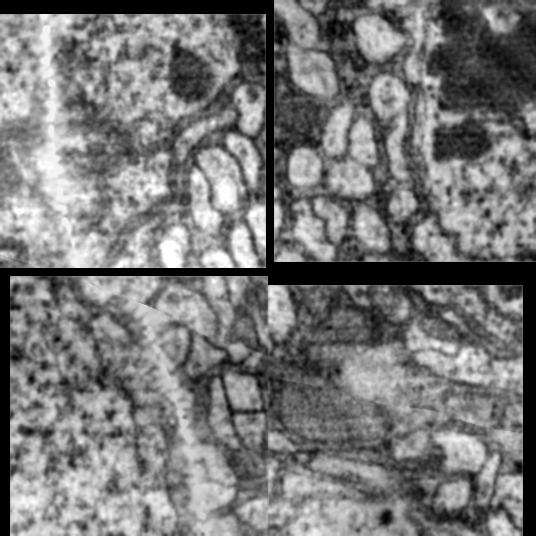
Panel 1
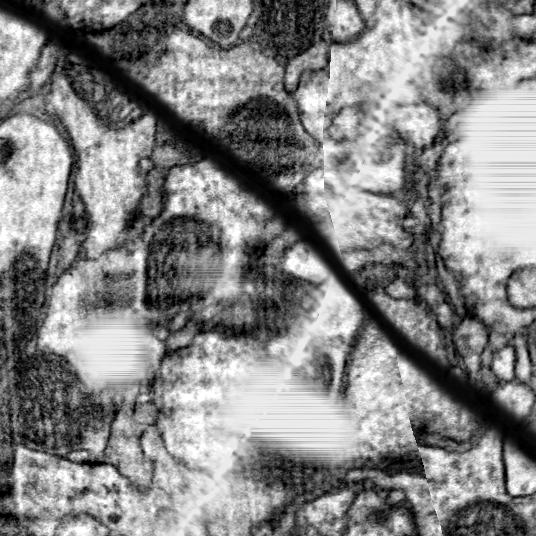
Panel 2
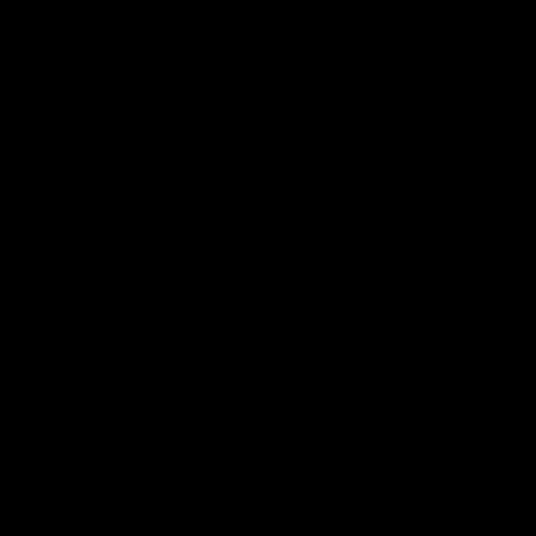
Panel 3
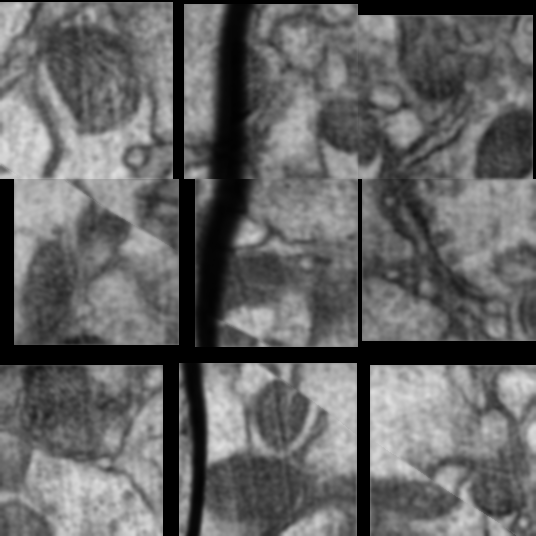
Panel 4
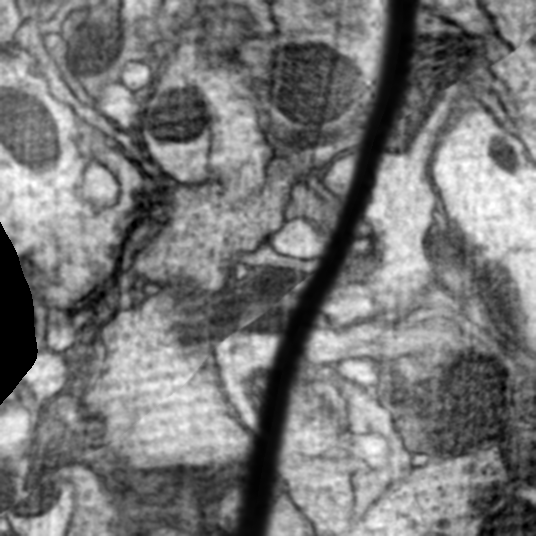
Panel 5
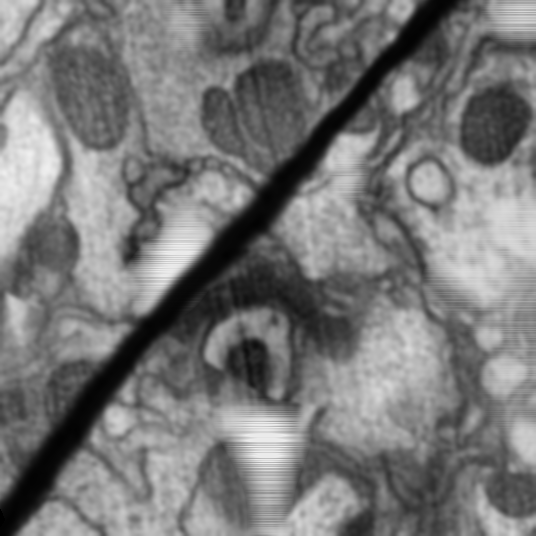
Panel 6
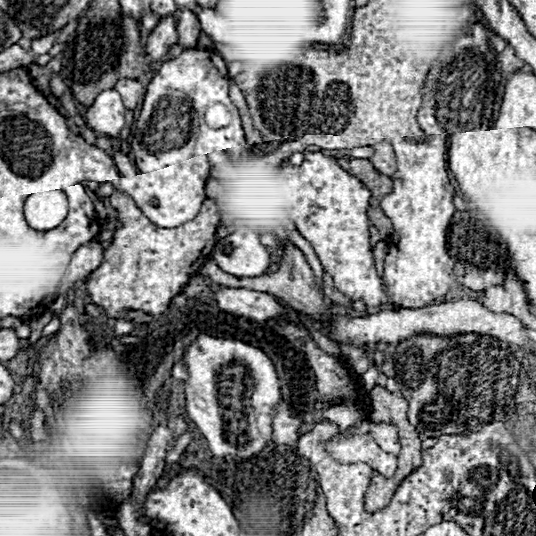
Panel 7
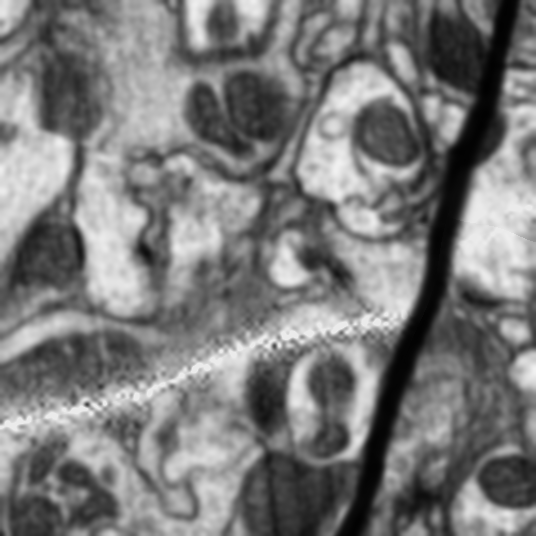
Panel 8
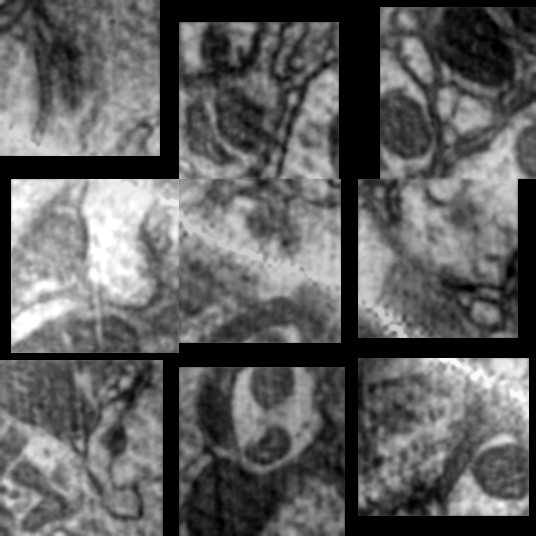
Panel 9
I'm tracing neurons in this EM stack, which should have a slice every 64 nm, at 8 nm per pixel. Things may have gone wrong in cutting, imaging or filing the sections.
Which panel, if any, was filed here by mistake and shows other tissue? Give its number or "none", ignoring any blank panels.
1

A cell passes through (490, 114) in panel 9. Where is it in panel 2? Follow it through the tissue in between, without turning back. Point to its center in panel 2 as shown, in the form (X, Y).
(418, 125)

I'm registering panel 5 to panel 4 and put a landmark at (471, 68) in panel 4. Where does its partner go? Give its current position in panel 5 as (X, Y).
(59, 46)

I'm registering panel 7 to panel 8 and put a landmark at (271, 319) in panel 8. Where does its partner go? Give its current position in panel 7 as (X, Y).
(271, 302)

